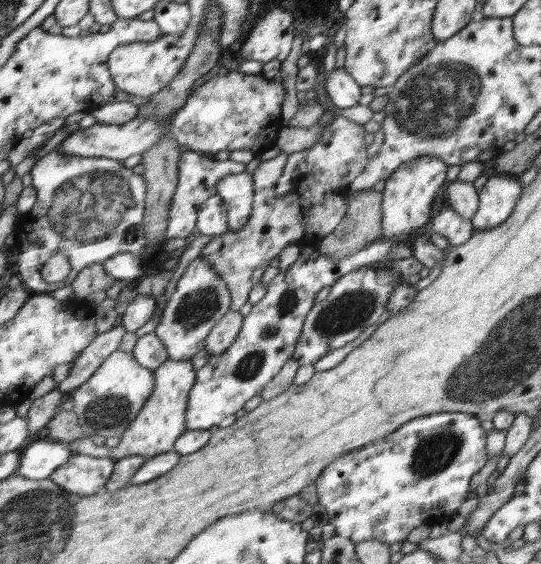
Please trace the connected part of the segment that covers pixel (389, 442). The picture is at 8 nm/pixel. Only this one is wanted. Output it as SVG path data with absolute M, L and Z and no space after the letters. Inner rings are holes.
M442 411L430 415L421 415L411 419L400 429L393 431L392 434L386 435L365 446L359 447L357 450L352 450L348 454L330 462L326 469L322 470L321 477L318 477L315 485L319 503L322 504L329 515L329 523L332 523L336 529L336 533L341 536L346 536L355 544L368 540L378 540L385 544L398 543L406 541L408 534L416 527L429 525L437 522L448 522L452 517L452 513L468 499L468 489L470 489L470 479L474 477L474 473L478 473L484 465L486 465L486 457L484 457L484 443L486 443L486 431L480 427L480 418L474 417L474 414L466 412L449 412Z

